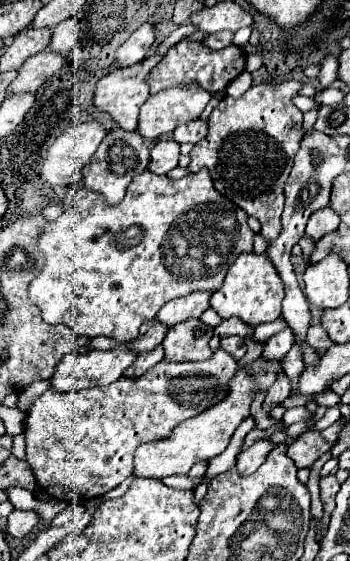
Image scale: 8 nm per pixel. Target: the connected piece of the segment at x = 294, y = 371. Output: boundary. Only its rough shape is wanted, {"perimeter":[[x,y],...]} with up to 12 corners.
{"perimeter":[[298,343],[284,355],[284,371],[292,381],[292,391],[298,385],[298,373],[304,369],[302,349]]}

